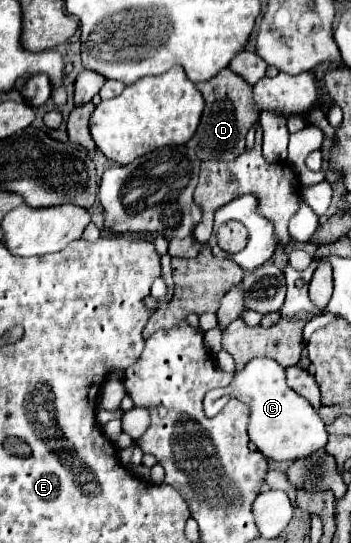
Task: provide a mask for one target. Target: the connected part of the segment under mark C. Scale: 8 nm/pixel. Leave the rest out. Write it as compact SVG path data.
M254 358L240 372L234 374L230 384L230 398L238 398L246 402L252 410L248 434L250 440L258 446L258 450L276 462L296 460L298 456L310 456L314 450L326 446L328 434L324 430L324 422L318 412L310 408L310 404L298 396L288 384L284 376L284 368L272 358Z

